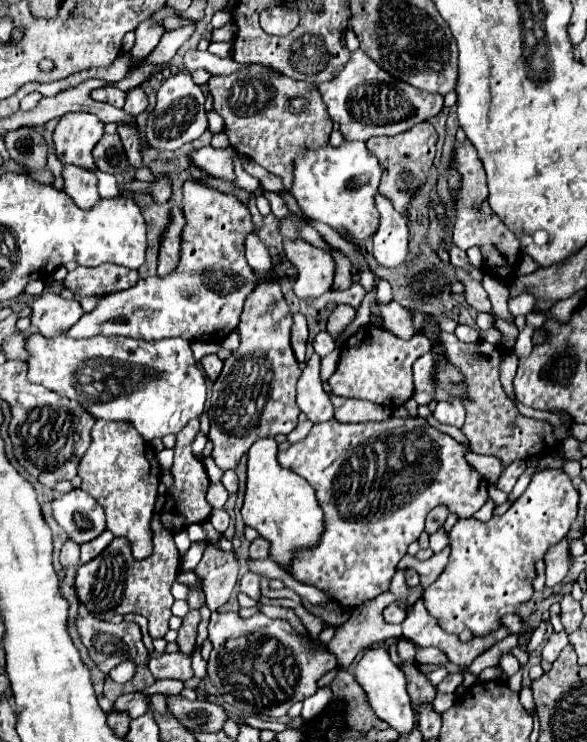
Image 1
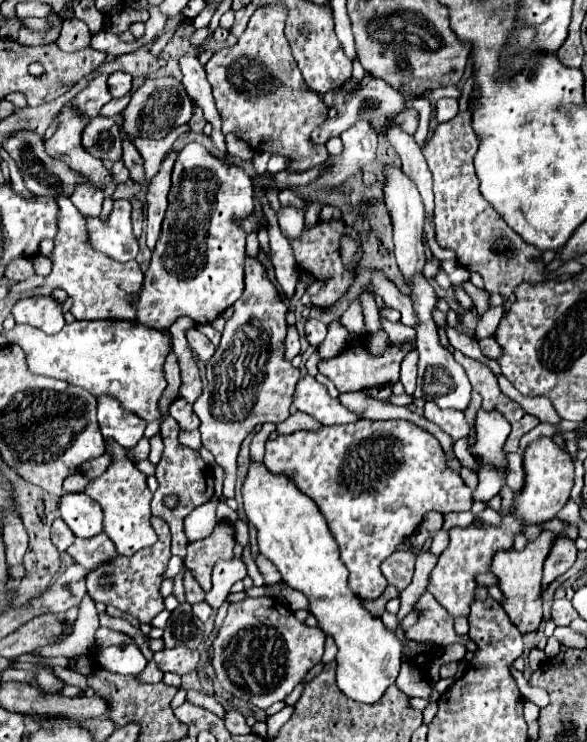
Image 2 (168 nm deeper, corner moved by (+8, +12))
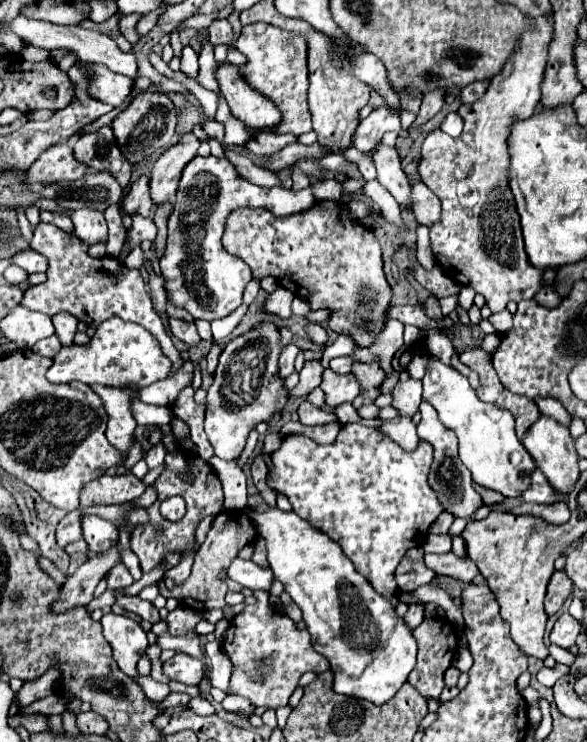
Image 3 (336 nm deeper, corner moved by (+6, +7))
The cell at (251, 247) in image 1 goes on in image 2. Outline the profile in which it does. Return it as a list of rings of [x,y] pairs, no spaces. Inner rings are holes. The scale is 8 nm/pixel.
[[[246,258],[246,290],[234,304],[234,314],[226,322],[220,346],[206,364],[206,388],[194,402],[194,412],[200,418],[202,446],[208,448],[216,462],[224,466],[224,498],[234,498],[236,458],[240,444],[256,424],[284,422],[290,412],[294,386],[300,372],[284,360],[288,306],[278,296],[268,280],[264,266],[258,260]]]

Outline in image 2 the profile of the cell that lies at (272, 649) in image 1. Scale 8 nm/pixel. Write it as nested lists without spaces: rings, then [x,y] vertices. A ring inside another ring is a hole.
[[[272,596],[246,598],[242,602],[228,606],[228,614],[222,622],[220,634],[214,640],[212,666],[218,682],[226,692],[230,692],[240,702],[248,702],[256,708],[266,710],[274,702],[284,700],[294,690],[294,686],[302,682],[306,672],[322,660],[324,640],[326,640],[326,634],[320,628],[310,628],[304,622],[298,622],[296,616],[286,606],[282,606],[276,598]]]

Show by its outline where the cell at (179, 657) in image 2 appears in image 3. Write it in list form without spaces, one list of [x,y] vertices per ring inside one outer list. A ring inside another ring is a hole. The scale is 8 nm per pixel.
[[[176,653],[172,659],[168,659],[162,665],[162,669],[164,669],[166,677],[180,681],[180,683],[186,683],[186,685],[198,685],[204,677],[202,663],[186,653]]]

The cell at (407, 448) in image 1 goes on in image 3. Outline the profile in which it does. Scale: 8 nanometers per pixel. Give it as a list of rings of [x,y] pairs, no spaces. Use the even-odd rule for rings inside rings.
[[[348,423],[340,429],[332,445],[318,445],[304,435],[284,437],[280,449],[270,455],[272,469],[268,473],[268,485],[290,499],[294,513],[340,543],[342,551],[354,563],[358,573],[368,579],[376,593],[392,599],[398,591],[394,569],[410,547],[424,543],[430,525],[444,511],[444,505],[428,483],[432,455],[432,445],[422,439],[414,451],[404,451],[398,443],[390,441],[390,437],[382,435],[380,431],[360,423]]]

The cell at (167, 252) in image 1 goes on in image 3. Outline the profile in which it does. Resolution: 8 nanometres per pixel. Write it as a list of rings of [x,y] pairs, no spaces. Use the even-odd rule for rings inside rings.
[[[188,133],[188,135],[182,135],[176,145],[166,149],[158,157],[150,173],[150,197],[154,205],[162,205],[166,201],[172,201],[172,197],[176,197],[180,173],[184,165],[192,157],[196,157],[198,147],[200,147],[200,141],[192,133]]]

